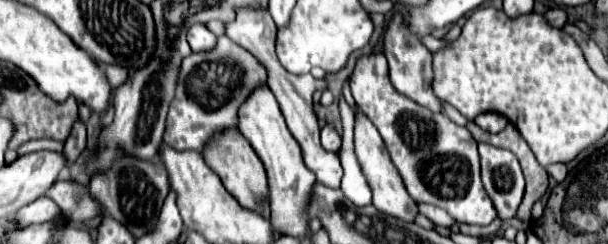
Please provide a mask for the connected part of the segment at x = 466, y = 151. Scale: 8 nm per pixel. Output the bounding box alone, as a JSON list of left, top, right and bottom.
[349,57,497,225]

